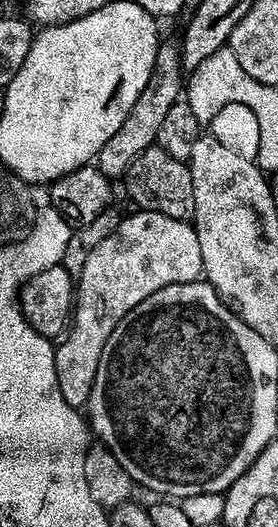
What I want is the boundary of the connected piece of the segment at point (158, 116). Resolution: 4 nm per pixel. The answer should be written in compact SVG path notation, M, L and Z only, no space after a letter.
M162 47L158 51L155 71L151 75L151 79L147 83L143 95L139 95L139 103L135 103L131 115L127 115L127 123L123 123L123 127L119 129L119 133L112 137L109 143L104 145L103 151L98 157L97 167L106 177L110 179L122 178L132 162L142 152L156 144L161 134L163 123L167 120L167 111L171 111L171 107L175 107L175 103L182 100L183 97L181 54L180 48L177 47L173 47L173 49Z

